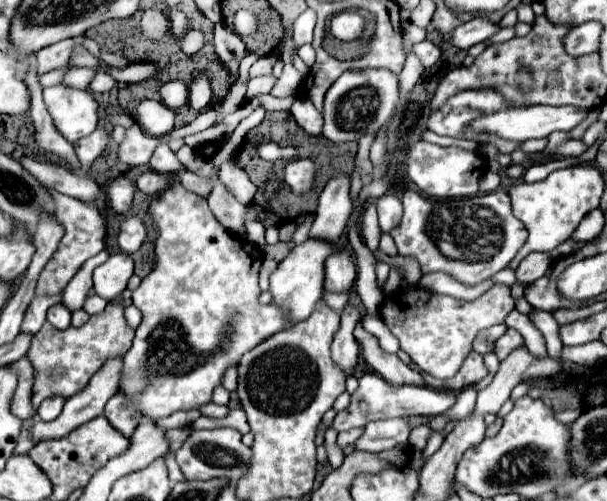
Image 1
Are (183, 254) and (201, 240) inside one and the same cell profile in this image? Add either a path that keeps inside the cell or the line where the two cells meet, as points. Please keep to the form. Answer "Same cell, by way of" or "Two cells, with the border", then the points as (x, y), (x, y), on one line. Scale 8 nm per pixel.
Same cell, by way of (191, 249)

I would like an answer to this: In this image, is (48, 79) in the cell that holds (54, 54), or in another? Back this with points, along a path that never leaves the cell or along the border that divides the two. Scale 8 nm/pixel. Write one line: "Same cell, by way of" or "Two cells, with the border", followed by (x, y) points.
Two cells, with the border (40, 75), (44, 75), (49, 71), (53, 71), (53, 69), (64, 67), (69, 61)

